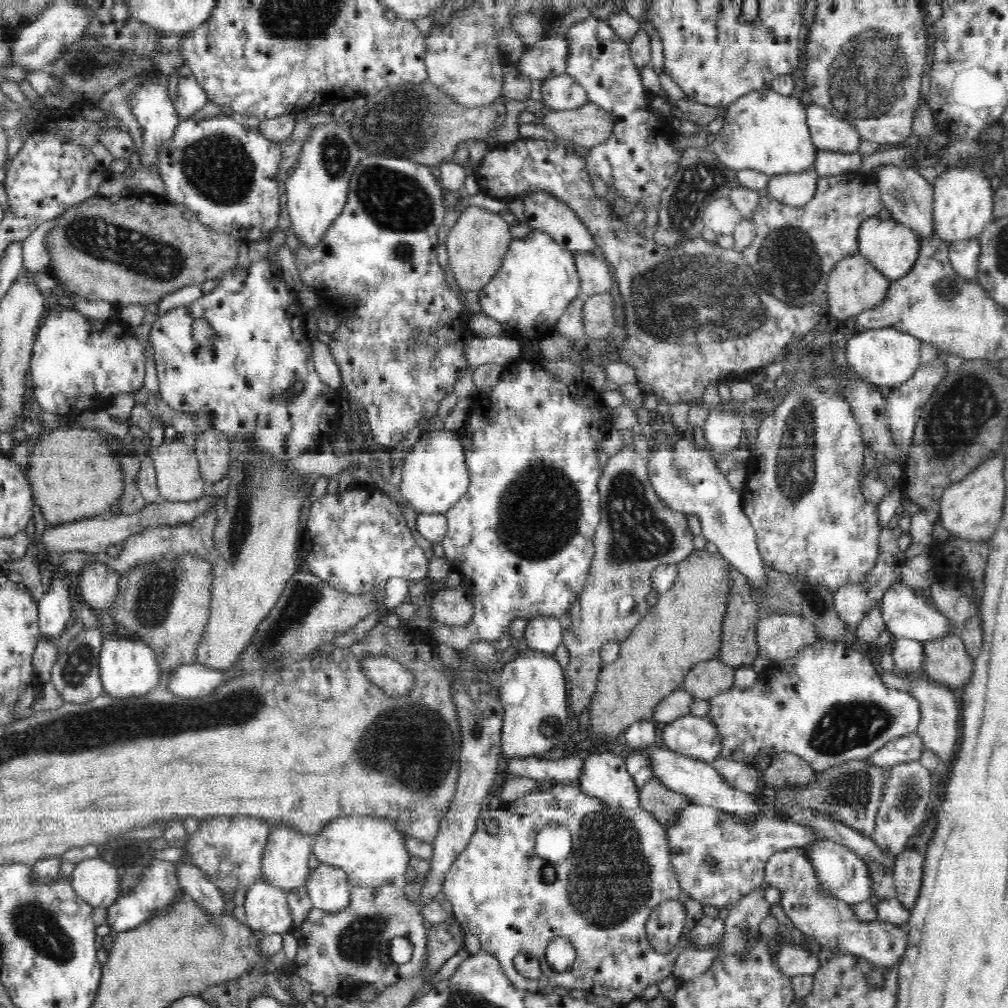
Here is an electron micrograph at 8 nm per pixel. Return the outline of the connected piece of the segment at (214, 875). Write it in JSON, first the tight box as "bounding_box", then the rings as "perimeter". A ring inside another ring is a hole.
{"bounding_box":[180,815,272,895],"perimeter":[[[232,815],[203,818],[198,830],[189,834],[189,843],[183,848],[188,854],[180,862],[192,863],[192,865],[204,870],[210,883],[214,883],[218,887],[220,895],[233,895],[238,886],[248,888],[252,883],[255,883],[258,873],[262,872],[262,856],[268,843],[270,830],[272,829],[269,821],[255,816]]]}

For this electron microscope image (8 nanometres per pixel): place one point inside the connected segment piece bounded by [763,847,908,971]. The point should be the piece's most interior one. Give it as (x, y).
(832, 922)

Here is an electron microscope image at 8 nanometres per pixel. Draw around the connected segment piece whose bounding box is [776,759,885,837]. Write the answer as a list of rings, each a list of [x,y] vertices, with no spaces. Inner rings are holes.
[[[868,759],[850,760],[844,764],[834,765],[824,769],[822,772],[815,772],[814,777],[806,788],[786,788],[778,790],[776,794],[784,796],[782,808],[792,810],[799,807],[800,810],[810,810],[815,814],[830,815],[832,818],[842,821],[842,824],[860,831],[866,837],[872,837],[875,829],[875,816],[879,804],[882,802],[882,788],[885,786],[883,778],[884,770],[874,765]]]

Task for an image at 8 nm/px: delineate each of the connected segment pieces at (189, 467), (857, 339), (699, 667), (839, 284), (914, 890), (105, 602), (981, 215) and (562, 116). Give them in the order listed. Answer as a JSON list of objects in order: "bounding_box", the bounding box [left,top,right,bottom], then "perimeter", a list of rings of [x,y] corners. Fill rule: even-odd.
[{"bounding_box":[148,436,208,502],"perimeter":[[[177,436],[169,444],[163,443],[158,447],[150,446],[148,449],[150,457],[154,461],[160,499],[190,502],[205,494],[208,485],[201,477],[198,459],[194,454],[193,443]]]},{"bounding_box":[844,327,920,387],"perimeter":[[[892,327],[864,329],[847,340],[844,360],[863,380],[880,387],[896,387],[910,380],[919,368],[920,344],[917,336]]]},{"bounding_box":[681,658,735,701],"perimeter":[[[720,658],[693,665],[681,688],[694,698],[708,701],[716,694],[730,690],[735,683],[735,667],[724,664]]]},{"bounding_box":[827,254,892,320],"perimeter":[[[859,254],[851,255],[838,262],[827,282],[829,314],[832,318],[846,320],[874,308],[886,299],[892,281],[883,276],[873,265]]]},{"bounding_box":[891,847,925,909],"perimeter":[[[910,847],[908,850],[898,854],[897,860],[891,867],[894,879],[896,898],[911,909],[920,894],[922,886],[922,872],[924,872],[925,857]]]},{"bounding_box":[78,561,119,613],"perimeter":[[[94,561],[88,563],[78,575],[84,602],[97,613],[106,612],[117,592],[119,573],[100,561]]]},{"bounding_box":[933,166,994,244],"perimeter":[[[958,166],[954,170],[938,172],[933,184],[933,217],[936,225],[937,239],[950,244],[954,241],[966,240],[967,238],[980,237],[986,225],[993,220],[992,204],[994,204],[994,192],[990,188],[992,176],[988,172],[976,168],[976,166]]]},{"bounding_box":[542,101,616,148],"perimeter":[[[588,101],[574,110],[545,112],[542,123],[565,141],[585,148],[602,144],[613,131],[616,117],[610,110]]]}]

